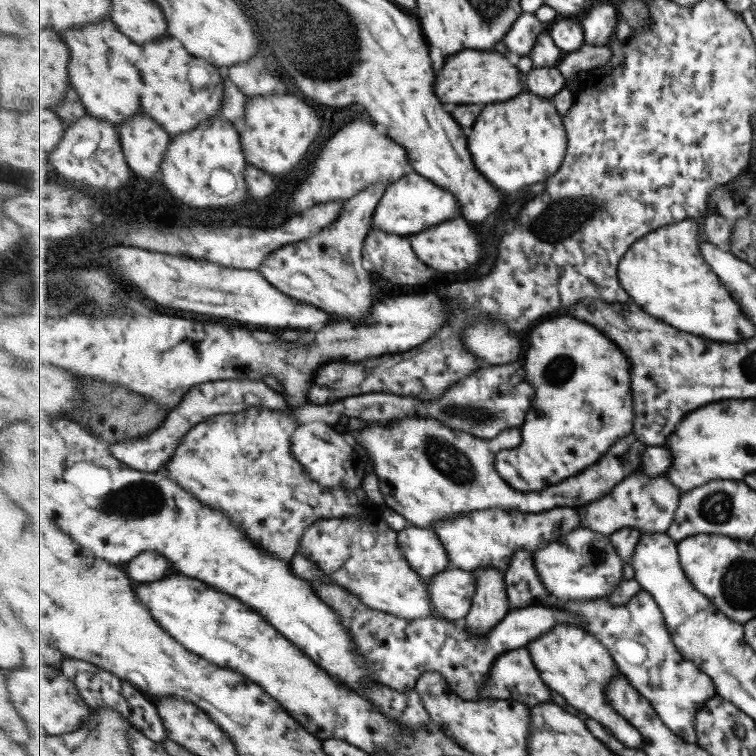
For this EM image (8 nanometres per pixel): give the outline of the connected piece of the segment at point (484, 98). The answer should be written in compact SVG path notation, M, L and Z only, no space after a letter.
M465 50L461 56L451 56L437 76L437 96L441 96L445 104L497 104L519 96L523 90L521 70L495 52Z

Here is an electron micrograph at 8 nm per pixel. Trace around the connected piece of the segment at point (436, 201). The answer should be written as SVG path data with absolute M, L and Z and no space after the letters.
M409 172L387 188L373 214L371 230L383 229L385 232L393 232L399 236L413 236L435 224L455 220L461 216L463 214L459 207L459 199L449 189L441 188L432 180L421 176L421 173Z

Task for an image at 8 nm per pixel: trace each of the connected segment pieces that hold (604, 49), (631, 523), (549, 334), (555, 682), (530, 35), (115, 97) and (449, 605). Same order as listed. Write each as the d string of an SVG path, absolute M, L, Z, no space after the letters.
M585 44L579 49L577 52L565 54L557 66L564 73L565 79L568 81L567 88L573 95L578 91L579 82L569 81L574 81L579 74L582 75L596 67L605 67L605 64L614 54L609 45L595 47L591 44Z
M642 467L635 474L631 474L621 484L601 500L579 507L582 517L583 527L593 529L593 531L610 536L624 526L635 527L641 534L666 533L676 519L677 509L681 504L681 492L671 484L667 473L651 478L641 472Z
M559 316L559 318L551 318L543 324L539 324L529 337L526 338L527 350L525 350L525 367L528 374L528 381L535 387L536 400L533 400L533 407L529 408L528 418L525 420L525 424L522 427L523 442L519 447L513 448L513 450L501 451L499 458L496 461L496 468L500 471L500 475L504 477L509 484L513 485L513 488L521 489L525 492L540 491L547 487L561 483L561 481L579 474L586 468L593 466L593 464L599 462L605 454L608 454L609 450L613 447L613 444L617 440L629 436L631 432L634 432L634 421L636 416L636 409L633 404L633 382L631 382L631 362L629 358L625 356L625 352L617 346L617 343L611 342L603 332L599 332L597 327L591 326L591 324L585 323L585 321L579 321L573 316Z
M557 624L553 632L547 632L547 634L545 638L541 636L539 640L533 640L528 645L533 662L543 680L552 690L561 694L569 705L583 710L589 719L595 718L597 722L601 722L601 725L609 729L625 747L642 747L644 737L640 730L617 712L613 704L609 703L605 693L609 682L622 674L612 652L597 637L578 626Z
M523 12L513 24L513 32L509 34L509 38L503 40L503 44L507 44L511 52L517 52L523 56L530 55L536 40L539 40L543 32L545 32L545 23L535 13Z
M113 22L87 24L77 30L67 30L62 38L71 48L72 58L69 62L69 78L88 110L99 120L113 122L117 127L137 114L143 112L141 96L145 92L145 82L141 70L125 56L125 44L129 38L117 30Z
M452 565L445 572L427 579L433 607L448 620L466 618L472 608L472 597L477 594L475 573Z

